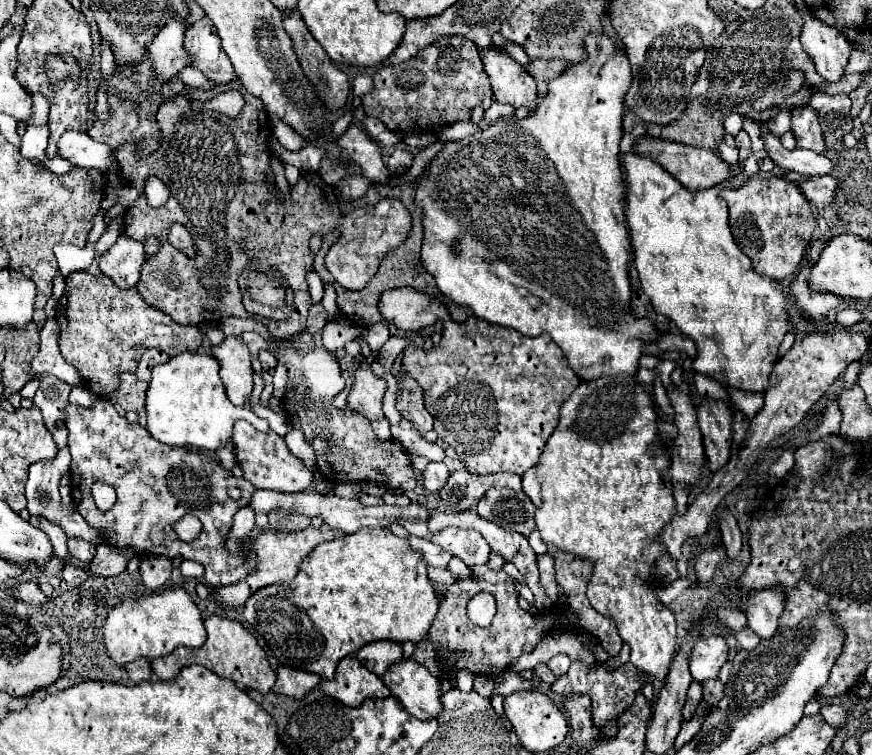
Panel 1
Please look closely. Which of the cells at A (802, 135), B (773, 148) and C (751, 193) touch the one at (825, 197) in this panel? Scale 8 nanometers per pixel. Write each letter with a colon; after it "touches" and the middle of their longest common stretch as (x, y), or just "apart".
A: apart
B: touches (820, 175)
C: touches (805, 195)

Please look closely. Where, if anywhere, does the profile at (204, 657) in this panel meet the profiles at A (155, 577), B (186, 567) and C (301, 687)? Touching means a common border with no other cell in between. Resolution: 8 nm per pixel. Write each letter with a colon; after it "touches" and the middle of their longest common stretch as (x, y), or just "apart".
A: apart
B: apart
C: touches (275, 679)

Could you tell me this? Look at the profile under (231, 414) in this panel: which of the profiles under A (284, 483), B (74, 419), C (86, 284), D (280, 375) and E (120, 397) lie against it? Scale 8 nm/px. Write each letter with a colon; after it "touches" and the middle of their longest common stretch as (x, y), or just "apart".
A: touches (250, 423)
B: touches (168, 444)
C: touches (182, 351)
D: apart
E: touches (145, 397)

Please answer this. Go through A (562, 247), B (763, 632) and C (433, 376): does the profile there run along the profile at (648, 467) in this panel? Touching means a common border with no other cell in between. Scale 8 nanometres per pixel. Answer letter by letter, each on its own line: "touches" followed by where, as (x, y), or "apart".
A: touches (609, 374)
B: apart
C: touches (553, 429)

